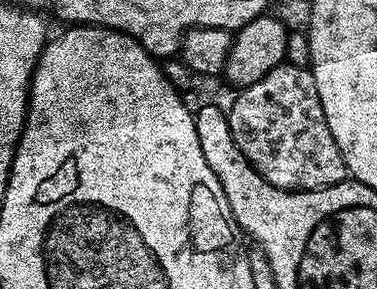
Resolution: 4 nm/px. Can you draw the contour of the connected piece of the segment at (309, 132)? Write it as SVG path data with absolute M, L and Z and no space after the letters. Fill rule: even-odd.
M289 62L265 73L261 81L242 88L232 101L227 111L229 129L233 133L233 141L237 141L237 149L245 153L245 157L253 165L269 185L277 185L286 191L312 191L322 187L332 187L348 178L347 166L341 157L341 149L337 149L337 141L333 141L333 133L329 133L329 125L325 121L325 109L321 109L321 97L317 93L317 81L305 67L295 67Z

